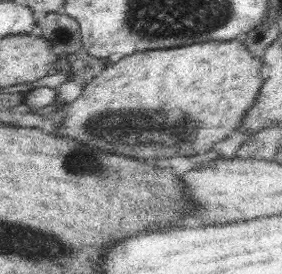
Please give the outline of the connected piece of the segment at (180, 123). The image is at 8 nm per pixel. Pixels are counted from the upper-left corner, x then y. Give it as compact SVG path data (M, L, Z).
M235 40L200 42L173 50L139 51L107 64L100 73L84 82L77 100L63 106L65 118L55 136L73 138L85 146L146 161L207 152L213 144L225 140L229 132L243 125L243 116L256 102L263 84L259 76L261 60L251 56L251 52Z

